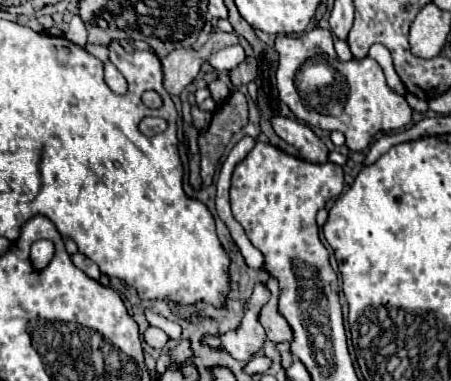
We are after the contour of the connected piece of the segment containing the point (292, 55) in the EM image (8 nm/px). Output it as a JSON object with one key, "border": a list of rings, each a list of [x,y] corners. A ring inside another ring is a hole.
{"border":[[[313,28],[311,32],[299,36],[299,38],[289,38],[289,36],[277,36],[275,50],[279,52],[279,68],[277,68],[277,88],[279,88],[279,98],[291,108],[291,112],[307,122],[309,126],[317,126],[323,130],[339,130],[347,138],[347,146],[351,150],[365,150],[371,140],[379,132],[391,132],[405,128],[411,122],[411,106],[407,100],[399,94],[395,94],[387,82],[381,66],[371,60],[349,60],[349,62],[339,62],[337,54],[333,50],[333,34],[323,28]],[[313,56],[325,58],[343,78],[335,80],[331,86],[315,90],[311,94],[305,94],[297,88],[295,76],[301,68],[301,64]]]}

